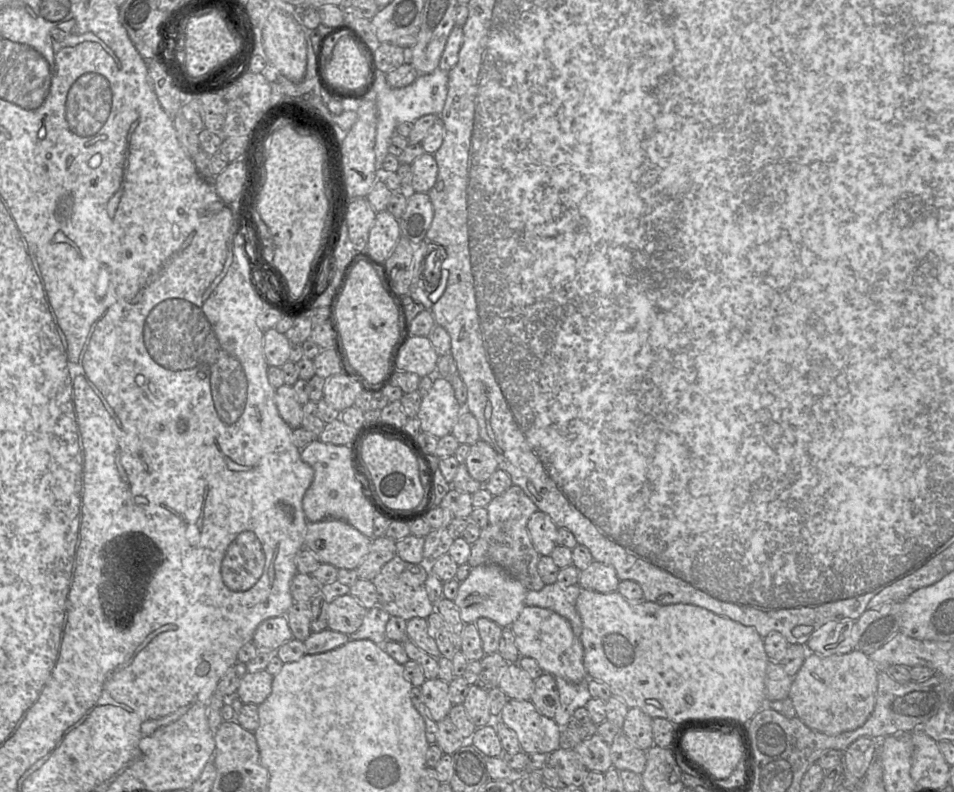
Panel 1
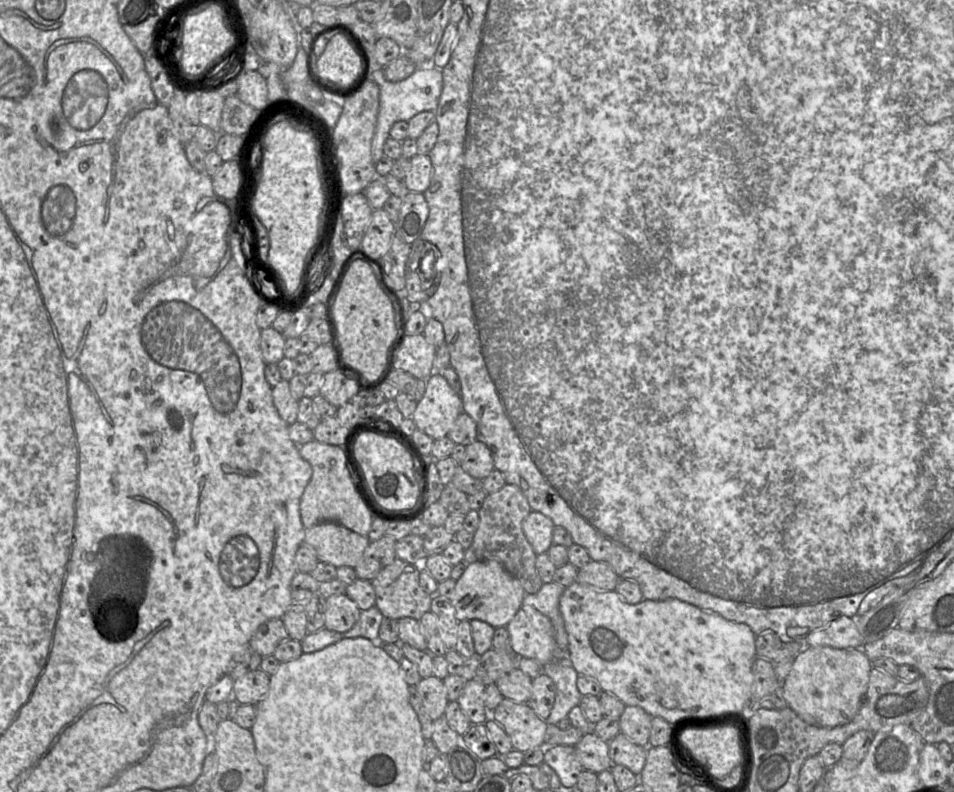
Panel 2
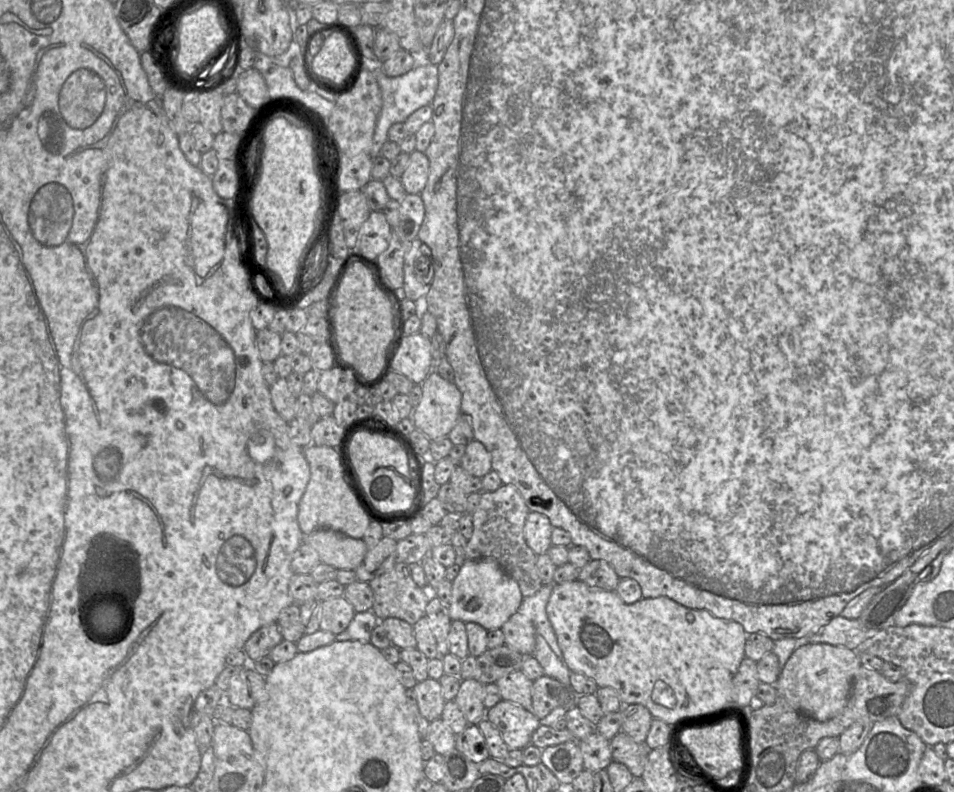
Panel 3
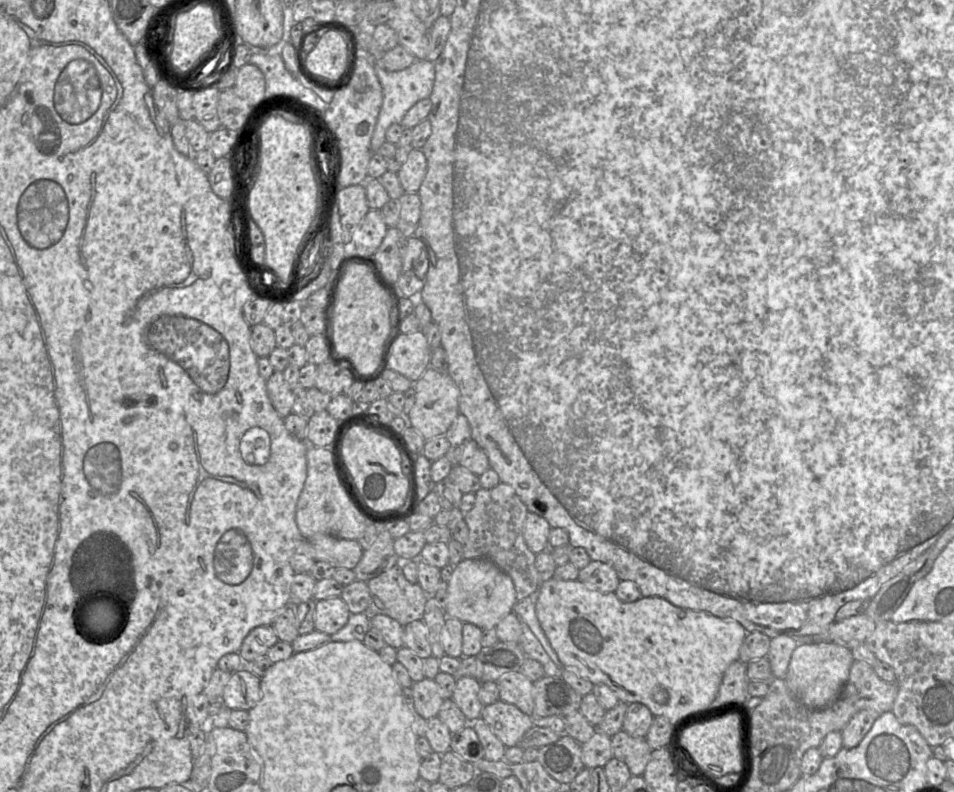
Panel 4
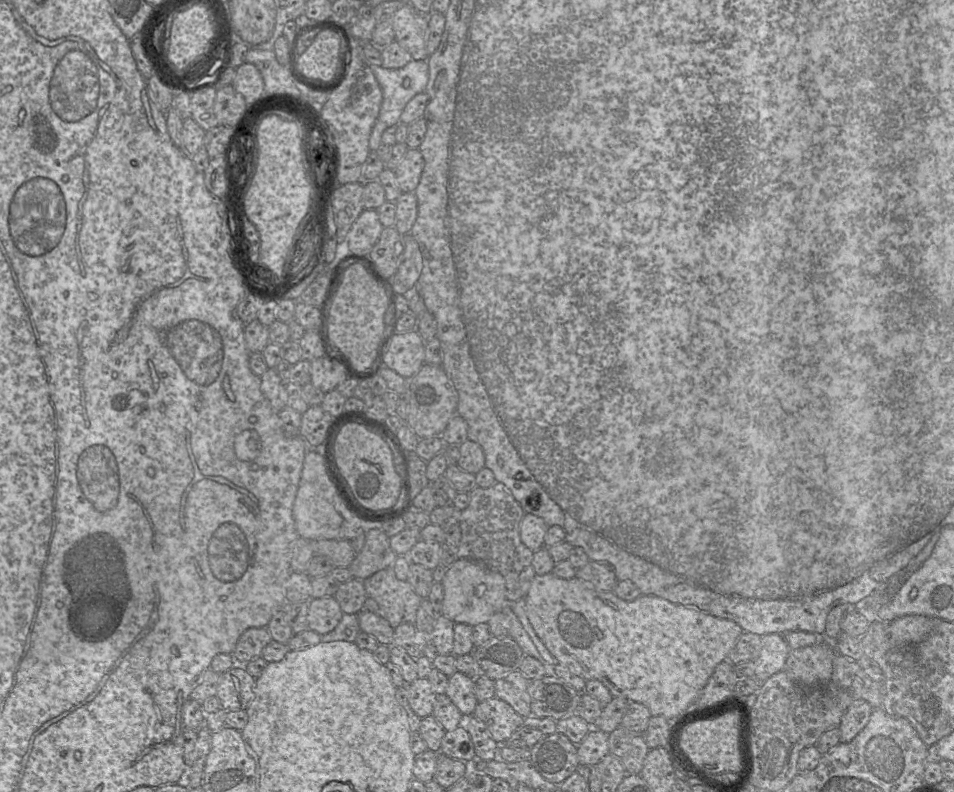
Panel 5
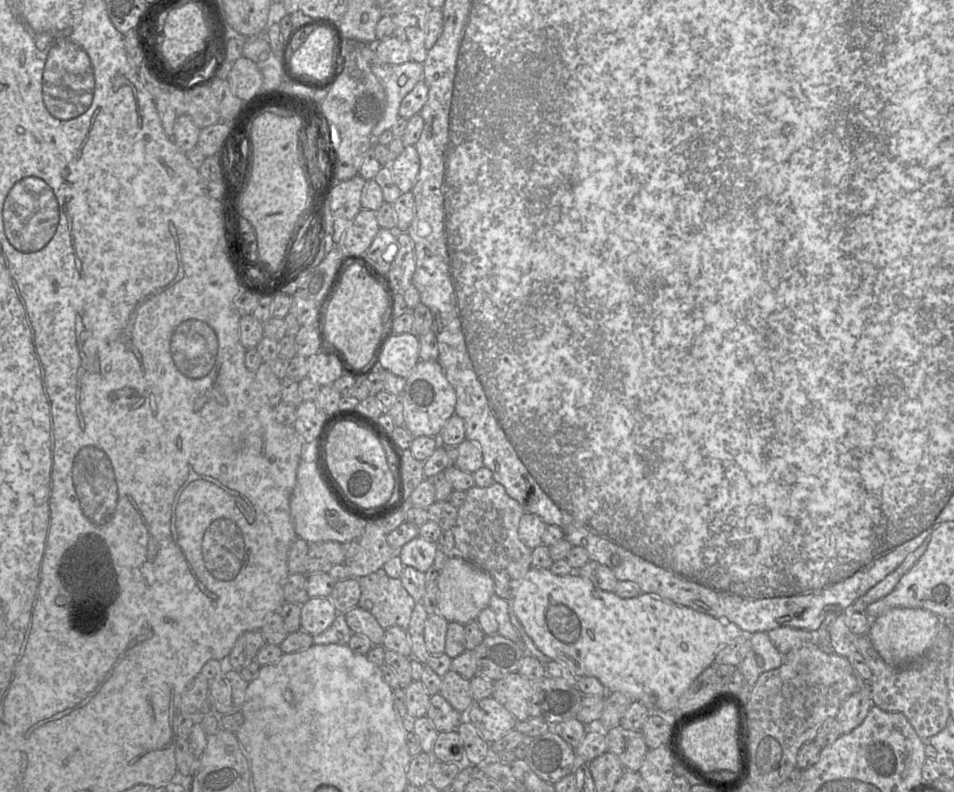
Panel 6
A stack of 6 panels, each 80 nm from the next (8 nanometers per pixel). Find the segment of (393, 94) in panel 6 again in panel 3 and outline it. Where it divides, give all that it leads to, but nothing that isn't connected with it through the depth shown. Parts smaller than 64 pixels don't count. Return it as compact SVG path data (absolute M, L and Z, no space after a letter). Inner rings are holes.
M418 64L404 75L388 77L380 65L372 66L374 67L374 77L379 85L382 97L382 108L376 123L371 146L373 162L375 157L380 156L382 146L388 141L390 127L396 123L404 123L416 110L431 104L438 86L438 68L434 64Z

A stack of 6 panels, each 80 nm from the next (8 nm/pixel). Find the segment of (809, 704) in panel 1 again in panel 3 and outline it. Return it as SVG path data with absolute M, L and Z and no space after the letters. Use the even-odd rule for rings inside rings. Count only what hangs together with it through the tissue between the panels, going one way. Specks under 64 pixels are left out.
M811 643L792 653L781 670L775 688L797 711L816 720L827 721L845 708L861 665L859 650L827 643Z

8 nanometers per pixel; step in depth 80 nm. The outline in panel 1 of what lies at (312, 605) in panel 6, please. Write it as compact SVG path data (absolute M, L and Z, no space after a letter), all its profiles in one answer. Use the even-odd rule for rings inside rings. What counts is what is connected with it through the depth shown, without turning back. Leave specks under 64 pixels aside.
M349 593L338 596L328 604L327 627L333 631L352 634L362 625L368 610Z

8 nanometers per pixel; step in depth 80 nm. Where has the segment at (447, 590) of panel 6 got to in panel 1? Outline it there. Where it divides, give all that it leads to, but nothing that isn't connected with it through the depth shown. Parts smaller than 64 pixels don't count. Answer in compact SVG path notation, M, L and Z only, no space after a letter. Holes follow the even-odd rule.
M481 564L472 567L466 579L460 582L454 603L465 624L475 623L479 618L487 618L500 627L511 627L526 606L527 591L529 590L518 579L502 567L495 564Z

